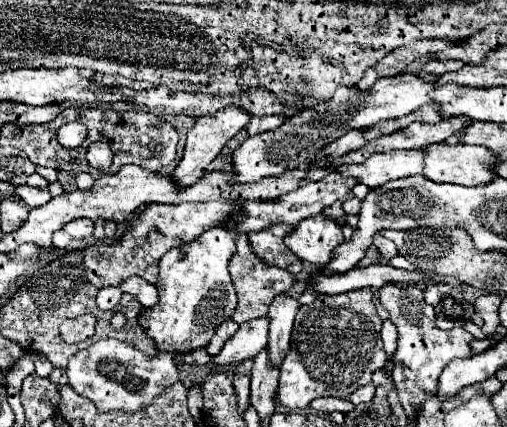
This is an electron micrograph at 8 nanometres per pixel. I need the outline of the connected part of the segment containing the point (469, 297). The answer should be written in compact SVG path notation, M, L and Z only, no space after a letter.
M449 280L447 284L429 284L425 288L425 300L435 308L437 324L443 330L465 326L465 322L469 322L475 314L471 302L481 294L487 294L487 291Z

